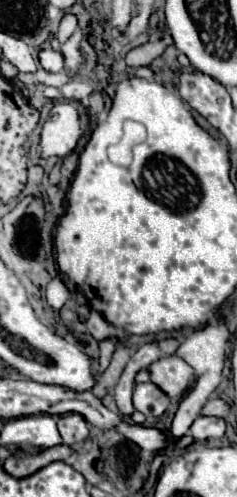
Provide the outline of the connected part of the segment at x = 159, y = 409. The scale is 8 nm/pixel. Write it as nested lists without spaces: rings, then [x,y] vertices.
[[[145,382],[134,386],[133,406],[145,416],[161,416],[169,406],[169,398],[155,384]]]

